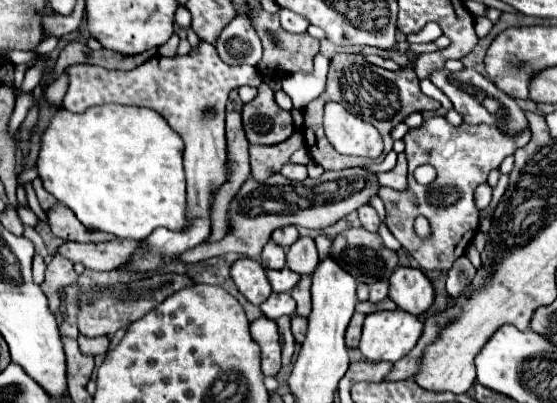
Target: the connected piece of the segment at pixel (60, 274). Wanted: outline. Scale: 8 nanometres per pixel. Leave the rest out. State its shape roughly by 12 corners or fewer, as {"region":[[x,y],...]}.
{"region":[[53,257],[47,265],[41,291],[49,311],[61,305],[61,291],[77,285],[71,261]]}

